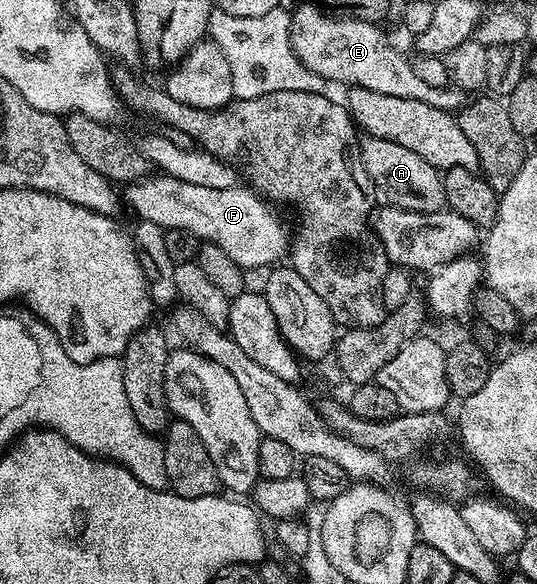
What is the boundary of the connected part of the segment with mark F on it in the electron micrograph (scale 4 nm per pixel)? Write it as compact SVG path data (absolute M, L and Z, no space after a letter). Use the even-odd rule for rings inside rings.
M148 175L126 186L125 205L136 213L138 220L157 223L164 230L189 231L200 242L221 247L245 271L266 270L282 262L279 260L289 253L289 236L279 218L280 210L250 187L214 189L197 187L197 183L185 183L182 179Z

